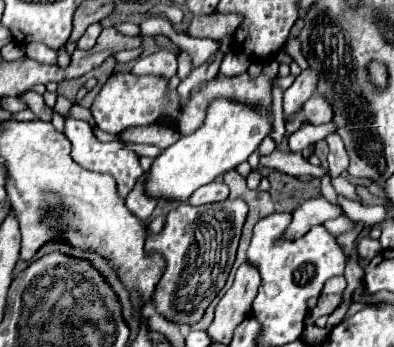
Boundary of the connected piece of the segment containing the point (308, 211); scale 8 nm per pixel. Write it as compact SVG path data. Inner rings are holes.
M312 198L310 202L306 200L292 212L292 224L288 226L286 236L304 236L304 232L314 224L324 224L328 218L338 218L342 214L344 210L340 208L340 204L330 204L326 198Z

